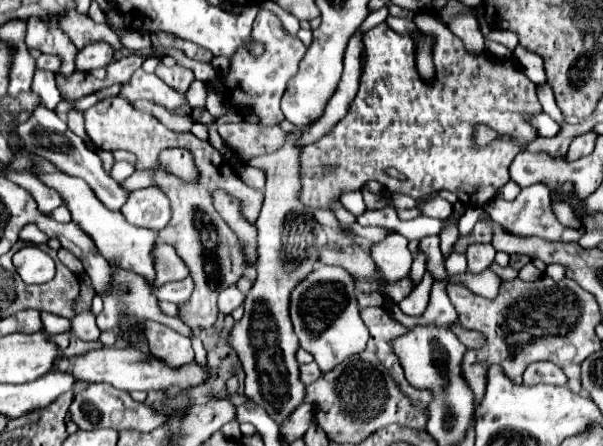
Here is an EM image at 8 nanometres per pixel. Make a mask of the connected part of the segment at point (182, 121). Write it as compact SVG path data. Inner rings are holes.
M136 100L134 106L138 110L144 110L152 116L156 116L158 120L162 120L162 124L170 124L170 128L174 128L174 132L190 132L194 126L194 118L192 116L180 116L180 114L172 114L166 108L152 104L150 100Z

